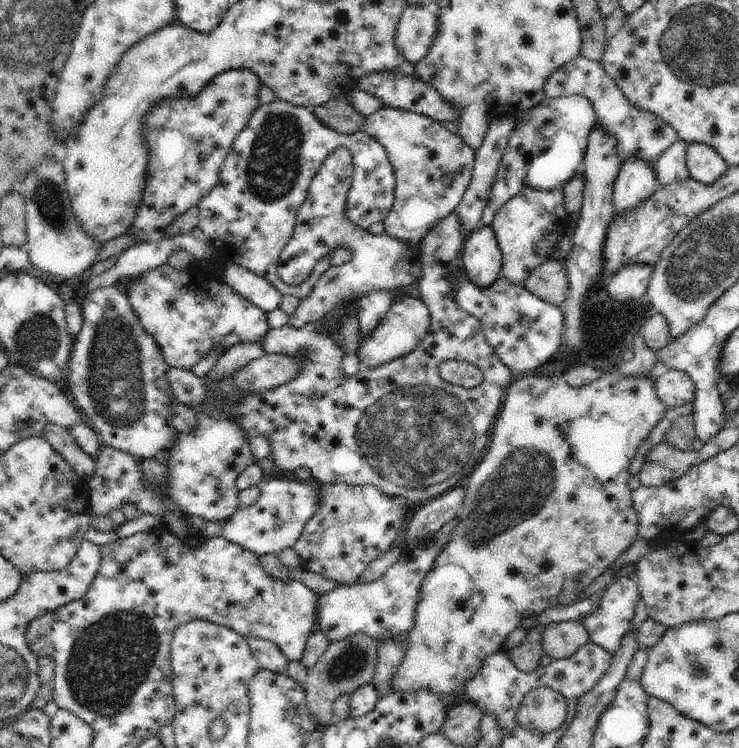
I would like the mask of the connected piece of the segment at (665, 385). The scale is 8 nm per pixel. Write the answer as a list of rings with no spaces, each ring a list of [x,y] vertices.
[[[678,369],[668,371],[655,378],[655,389],[658,398],[670,406],[684,406],[695,399],[695,384],[688,373]]]

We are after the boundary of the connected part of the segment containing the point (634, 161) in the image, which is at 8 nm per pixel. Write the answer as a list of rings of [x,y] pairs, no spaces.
[[[628,157],[619,170],[613,192],[614,213],[627,213],[643,205],[661,186],[654,164],[638,157]]]

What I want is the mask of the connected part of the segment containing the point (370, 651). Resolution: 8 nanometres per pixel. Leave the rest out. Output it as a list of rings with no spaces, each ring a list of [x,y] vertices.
[[[366,633],[350,635],[344,640],[331,642],[324,654],[320,655],[318,662],[308,669],[303,689],[308,710],[321,732],[333,724],[333,704],[340,695],[352,694],[362,685],[373,682],[377,665],[377,644],[377,640]]]

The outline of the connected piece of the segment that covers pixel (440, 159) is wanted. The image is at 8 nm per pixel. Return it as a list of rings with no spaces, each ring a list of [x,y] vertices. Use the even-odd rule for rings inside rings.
[[[382,107],[371,115],[366,116],[363,124],[364,132],[373,136],[386,149],[389,161],[392,163],[396,184],[395,199],[389,215],[383,220],[385,233],[389,237],[399,238],[409,245],[420,246],[423,238],[438,224],[443,221],[460,204],[469,182],[475,161],[475,149],[468,146],[460,134],[448,131],[440,121],[432,120],[425,114]],[[451,173],[452,182],[444,184],[444,176]]]

